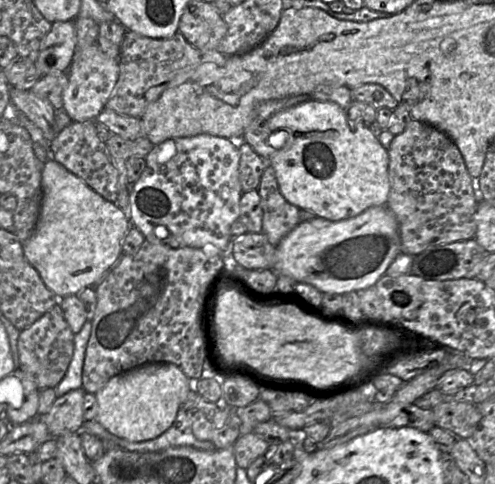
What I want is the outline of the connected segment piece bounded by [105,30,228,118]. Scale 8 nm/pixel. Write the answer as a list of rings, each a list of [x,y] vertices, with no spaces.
[[[125,30],[119,53],[119,78],[105,108],[120,115],[141,118],[146,107],[157,100],[178,75],[194,71],[204,63],[222,67],[227,60],[228,56],[218,50],[197,49],[180,32],[171,38],[150,38]]]

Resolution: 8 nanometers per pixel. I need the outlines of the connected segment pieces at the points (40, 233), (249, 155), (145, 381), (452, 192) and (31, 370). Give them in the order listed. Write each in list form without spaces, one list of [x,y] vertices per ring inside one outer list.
[[[47,159],[43,164],[42,169],[42,200],[40,207],[40,214],[36,223],[35,229],[31,236],[23,242],[23,251],[25,259],[37,270],[44,284],[58,297],[62,298],[67,295],[78,295],[86,287],[95,287],[96,283],[103,278],[103,276],[110,270],[110,268],[117,262],[122,253],[123,240],[132,226],[126,211],[121,209],[116,203],[110,202],[103,198],[100,194],[95,192],[89,185],[87,185],[81,178],[70,172],[62,164],[54,159]]]
[[[241,138],[239,141],[240,167],[239,180],[242,192],[257,190],[267,161],[258,155],[254,149]]]
[[[148,363],[113,376],[95,394],[95,420],[113,435],[131,442],[158,437],[174,422],[177,411],[193,389],[193,382],[175,364]]]
[[[412,119],[402,133],[394,136],[388,155],[390,192],[386,206],[398,222],[401,253],[415,256],[432,246],[475,237],[475,212],[478,202],[474,196],[472,177],[457,146],[444,132]]]
[[[60,303],[20,331],[17,344],[20,369],[33,379],[39,390],[55,388],[64,377],[73,355],[74,335]]]

